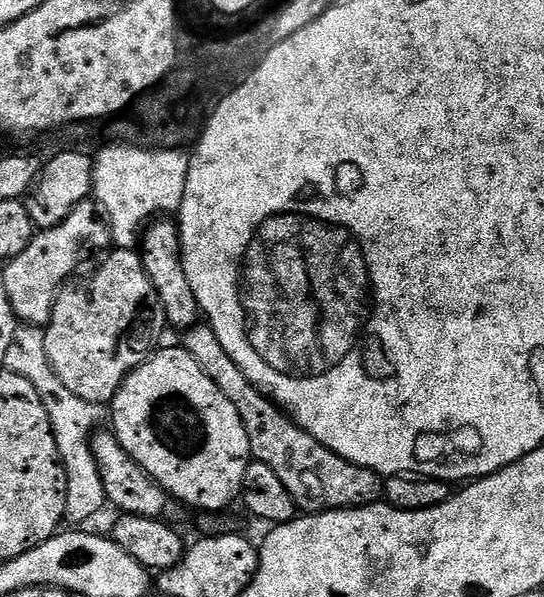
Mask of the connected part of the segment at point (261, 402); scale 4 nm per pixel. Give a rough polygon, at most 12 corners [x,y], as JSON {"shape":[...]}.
{"shape":[[209,324],[181,345],[232,400],[253,461],[240,502],[279,526],[383,493],[261,394]]}

